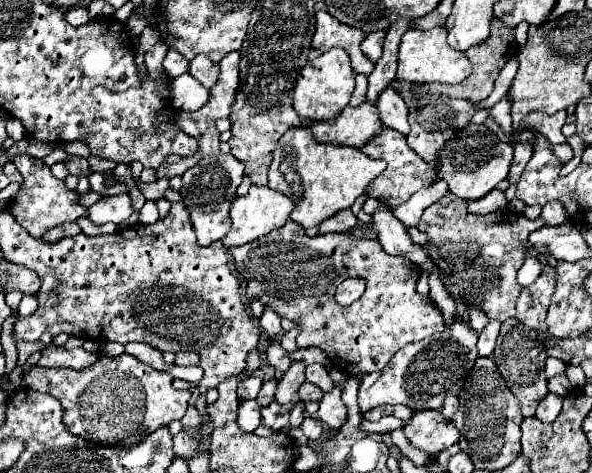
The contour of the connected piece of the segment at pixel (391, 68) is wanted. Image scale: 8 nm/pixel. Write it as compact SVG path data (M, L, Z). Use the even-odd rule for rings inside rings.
M399 19L395 21L385 37L385 47L381 59L375 63L375 71L369 75L369 89L367 89L367 101L371 105L377 103L377 95L395 79L397 71L397 51L399 51L399 41L405 31L411 29L411 19Z

